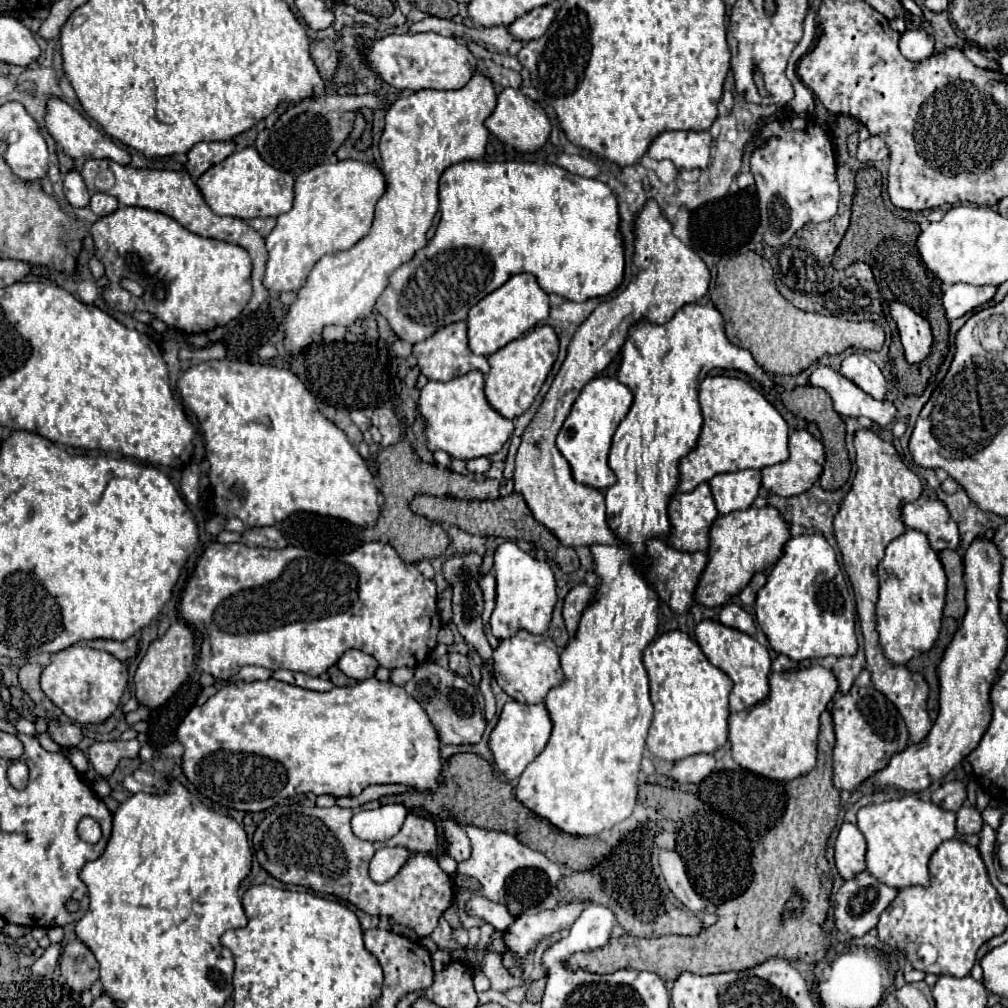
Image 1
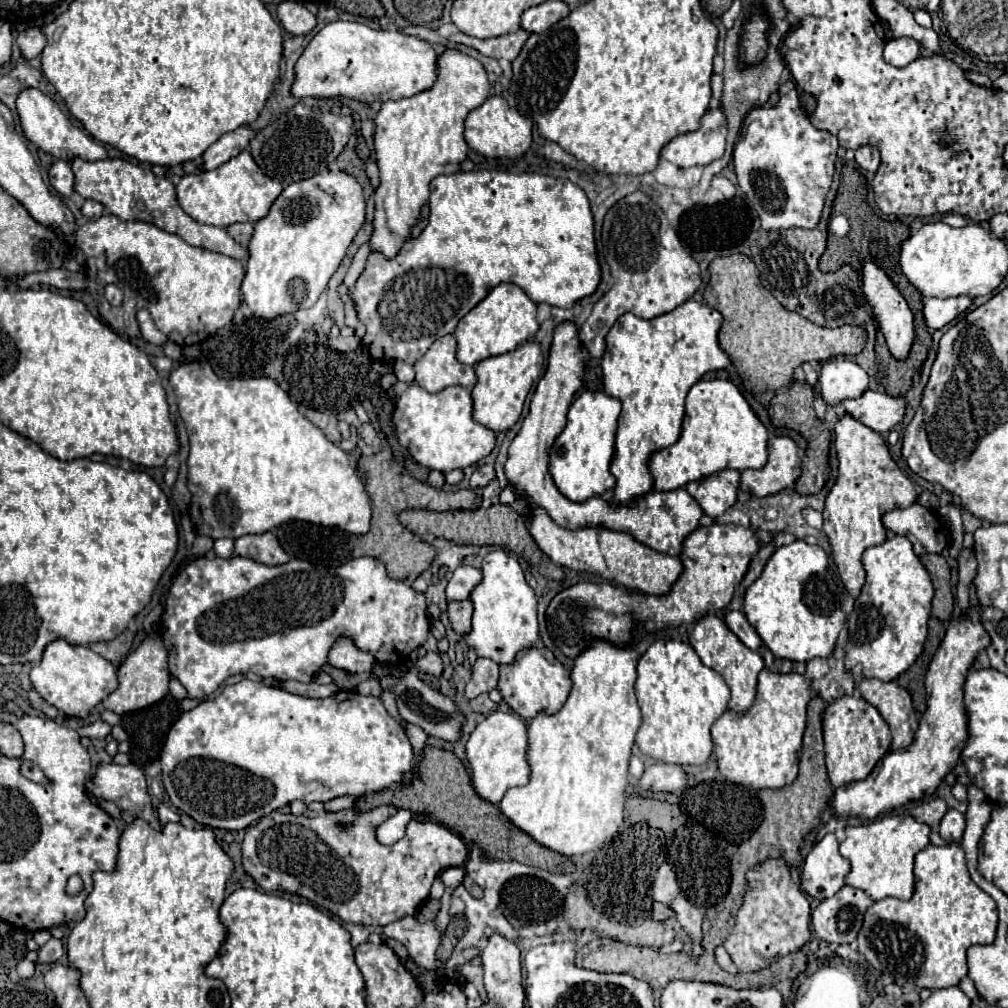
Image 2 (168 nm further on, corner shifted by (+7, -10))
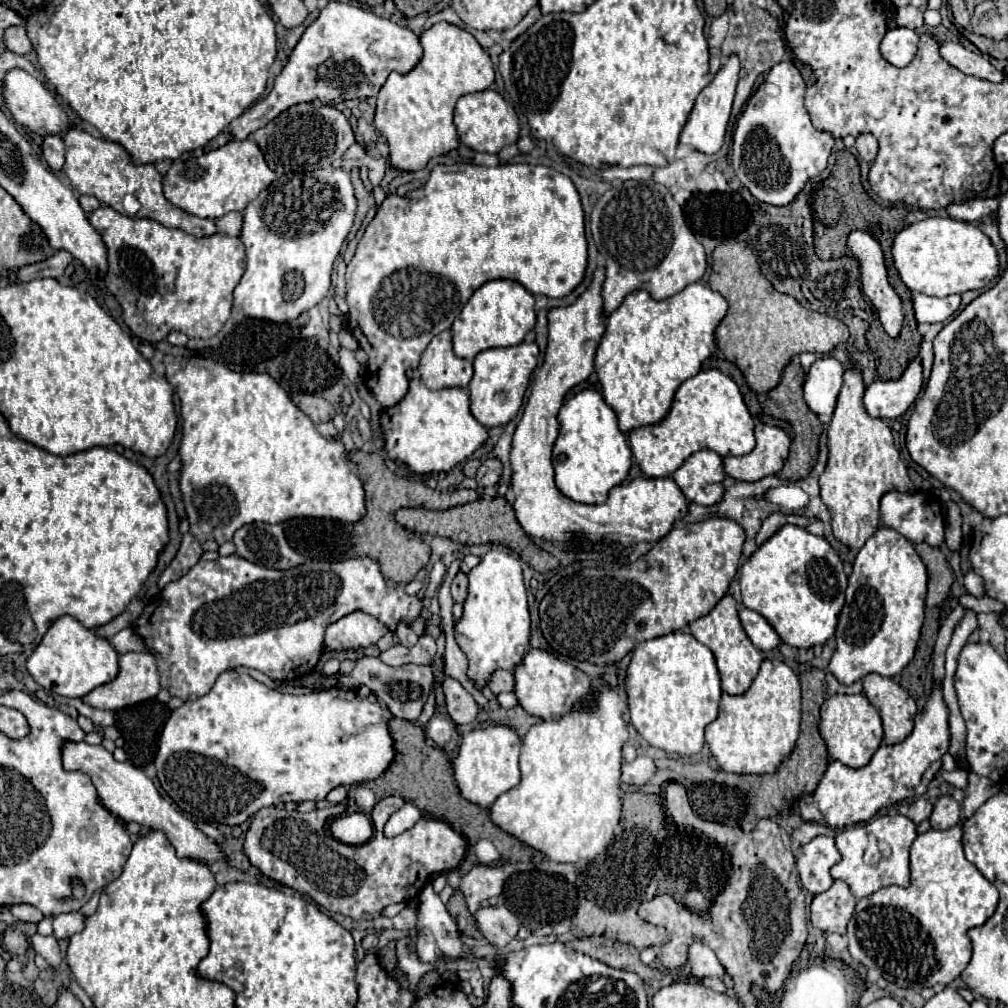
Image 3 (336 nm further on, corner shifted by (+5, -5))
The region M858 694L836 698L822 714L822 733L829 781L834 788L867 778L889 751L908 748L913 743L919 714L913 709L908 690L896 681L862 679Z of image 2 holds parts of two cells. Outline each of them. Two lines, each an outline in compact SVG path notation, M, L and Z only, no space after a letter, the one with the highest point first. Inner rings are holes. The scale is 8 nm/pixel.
M865 678L858 683L857 692L879 711L889 725L892 735L890 751L908 748L913 743L919 719L909 691L900 687L896 681Z
M857 693L836 698L826 706L822 714L822 733L827 773L834 788L867 778L877 762L889 753L892 742L885 719Z

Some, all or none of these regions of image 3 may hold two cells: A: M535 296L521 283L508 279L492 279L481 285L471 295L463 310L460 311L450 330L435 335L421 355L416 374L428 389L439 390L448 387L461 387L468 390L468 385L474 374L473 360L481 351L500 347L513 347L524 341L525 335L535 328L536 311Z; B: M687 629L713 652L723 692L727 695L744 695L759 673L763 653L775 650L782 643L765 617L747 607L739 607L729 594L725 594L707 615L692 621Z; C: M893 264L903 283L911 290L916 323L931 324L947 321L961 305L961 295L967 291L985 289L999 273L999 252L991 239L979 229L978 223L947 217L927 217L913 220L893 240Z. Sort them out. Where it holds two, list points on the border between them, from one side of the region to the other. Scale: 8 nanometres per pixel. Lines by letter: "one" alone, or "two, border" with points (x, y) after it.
A: two, border (450, 330), (452, 350), (458, 356), (469, 358), (472, 361)
B: two, border (739, 607), (737, 609), (738, 619), (744, 632), (763, 652)
C: two, border (913, 295), (915, 293), (933, 296), (946, 296), (953, 293), (960, 295)

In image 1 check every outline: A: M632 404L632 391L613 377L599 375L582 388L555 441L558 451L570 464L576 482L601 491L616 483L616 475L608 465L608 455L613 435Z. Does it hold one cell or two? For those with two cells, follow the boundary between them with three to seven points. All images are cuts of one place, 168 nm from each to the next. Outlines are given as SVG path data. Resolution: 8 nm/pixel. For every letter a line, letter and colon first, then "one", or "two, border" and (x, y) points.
A: one

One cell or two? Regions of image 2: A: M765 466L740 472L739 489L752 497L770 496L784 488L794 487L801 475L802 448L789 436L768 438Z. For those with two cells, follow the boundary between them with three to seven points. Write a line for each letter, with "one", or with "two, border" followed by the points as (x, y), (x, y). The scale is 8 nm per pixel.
A: one

